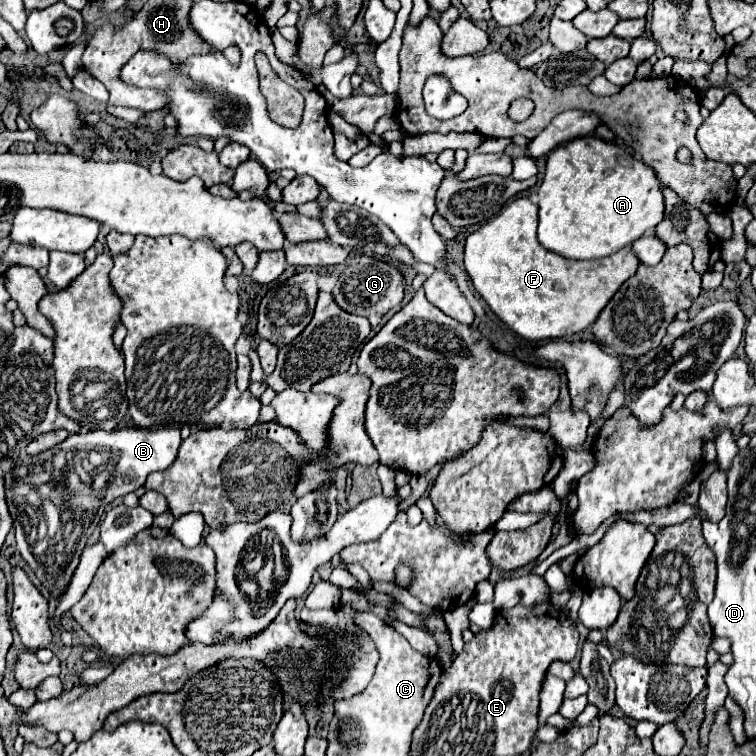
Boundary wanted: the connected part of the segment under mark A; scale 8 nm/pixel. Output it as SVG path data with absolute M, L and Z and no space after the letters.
M594 136L574 138L568 144L554 148L546 160L546 174L544 182L538 188L538 208L540 208L540 224L538 224L538 240L550 252L556 252L564 258L572 260L594 260L604 258L620 248L632 244L636 256L642 264L654 266L662 260L666 246L656 240L652 230L664 218L664 200L662 200L662 186L650 166L636 160L624 148L612 142L604 142Z

